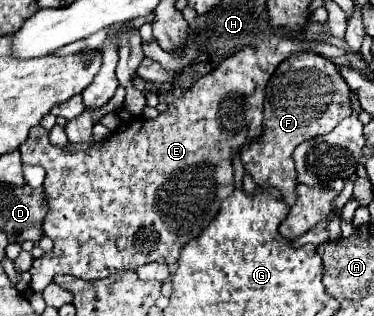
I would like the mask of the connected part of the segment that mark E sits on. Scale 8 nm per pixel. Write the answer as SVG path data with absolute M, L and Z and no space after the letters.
M272 35L264 43L254 43L252 47L222 59L212 73L200 77L178 101L170 105L168 111L160 113L156 119L146 121L132 117L126 123L126 129L112 133L100 149L94 147L82 153L66 153L64 147L56 147L48 141L46 129L40 125L32 127L28 139L18 147L18 151L24 165L42 165L46 169L44 191L50 211L42 227L44 235L54 241L52 255L44 255L32 263L32 291L44 291L58 273L92 281L108 277L114 271L134 271L154 261L174 265L182 247L208 227L208 223L218 215L220 203L232 195L232 157L242 145L262 135L262 103L268 79L288 55L306 49L328 59L342 57L346 53L346 49L338 49L328 43L300 43L296 39Z

